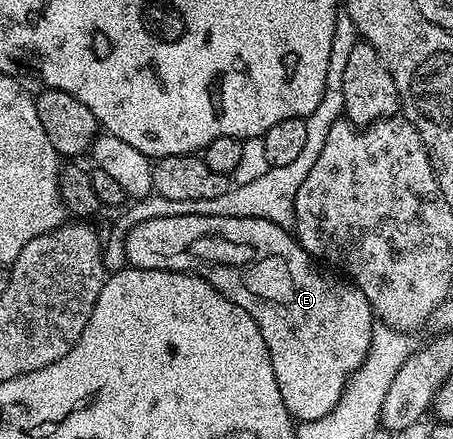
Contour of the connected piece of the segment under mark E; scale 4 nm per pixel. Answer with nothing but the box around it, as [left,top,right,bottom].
[124,217,374,423]

